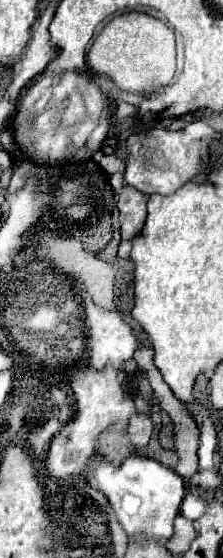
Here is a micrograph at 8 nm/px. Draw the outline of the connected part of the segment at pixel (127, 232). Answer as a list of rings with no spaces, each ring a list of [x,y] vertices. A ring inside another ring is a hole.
[[[125,187],[117,199],[117,209],[121,213],[121,237],[131,241],[143,229],[143,219],[147,217],[147,195],[133,187]]]

